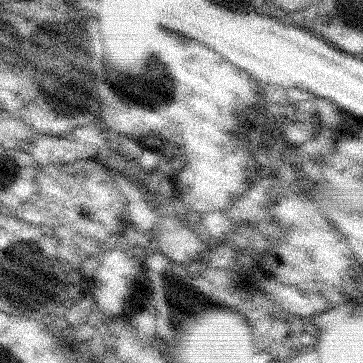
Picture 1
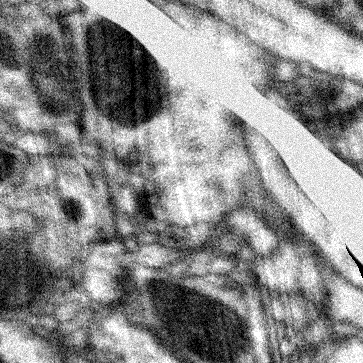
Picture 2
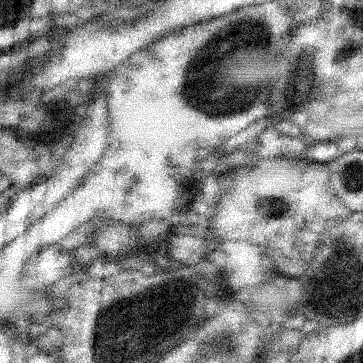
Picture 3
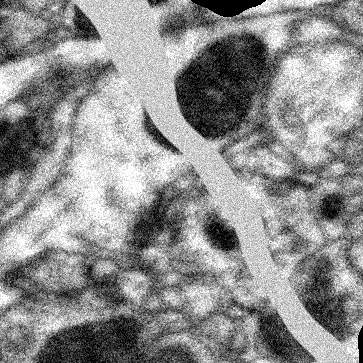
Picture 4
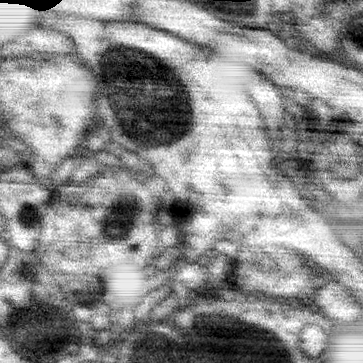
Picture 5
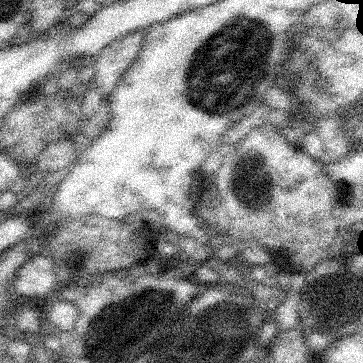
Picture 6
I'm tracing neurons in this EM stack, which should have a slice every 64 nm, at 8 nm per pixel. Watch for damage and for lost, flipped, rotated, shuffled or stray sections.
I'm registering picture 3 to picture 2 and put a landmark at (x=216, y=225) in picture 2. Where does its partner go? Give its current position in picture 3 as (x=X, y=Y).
(x=130, y=221)

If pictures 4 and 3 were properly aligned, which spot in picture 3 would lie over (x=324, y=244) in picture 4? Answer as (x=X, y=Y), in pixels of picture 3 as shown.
(x=345, y=220)

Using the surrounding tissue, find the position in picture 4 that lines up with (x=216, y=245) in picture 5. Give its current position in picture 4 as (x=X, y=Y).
(x=111, y=251)

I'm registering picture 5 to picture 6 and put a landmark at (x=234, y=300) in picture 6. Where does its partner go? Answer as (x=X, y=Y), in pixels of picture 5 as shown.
(x=142, y=329)

